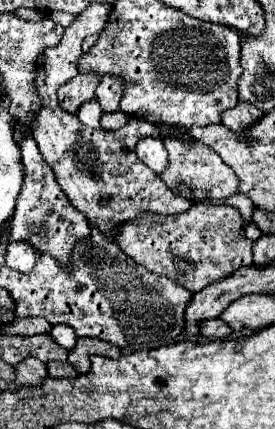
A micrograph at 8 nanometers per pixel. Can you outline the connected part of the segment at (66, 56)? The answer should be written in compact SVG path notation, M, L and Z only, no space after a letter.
M66 34L58 46L46 48L42 52L44 58L38 64L40 72L36 72L36 92L42 106L32 120L32 134L40 148L40 154L54 170L56 180L68 196L70 204L86 216L90 228L100 230L110 240L114 240L116 230L124 222L142 218L148 212L170 216L188 210L192 204L174 194L156 172L152 172L146 164L138 160L134 152L134 146L140 138L160 136L160 130L154 124L130 118L124 128L116 132L106 132L102 128L84 126L76 116L64 112L58 106L56 90L78 74L78 64L68 64L76 56L76 44L78 36Z

